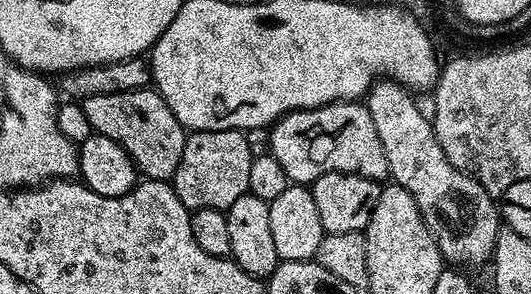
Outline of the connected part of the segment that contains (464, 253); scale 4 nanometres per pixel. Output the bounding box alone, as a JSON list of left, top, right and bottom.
[365,80,501,267]

